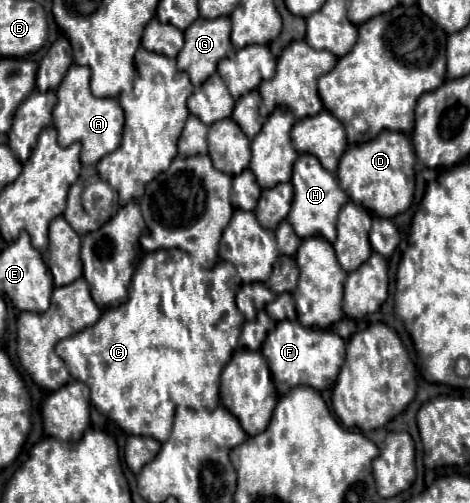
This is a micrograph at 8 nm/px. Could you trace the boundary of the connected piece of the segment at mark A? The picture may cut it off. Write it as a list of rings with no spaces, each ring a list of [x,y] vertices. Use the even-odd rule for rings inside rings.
[[[72,65],[62,79],[58,91],[58,103],[54,107],[54,127],[58,131],[58,143],[68,147],[76,141],[82,143],[82,157],[84,165],[96,165],[104,155],[112,153],[120,145],[120,131],[124,127],[124,111],[116,99],[100,99],[94,97],[90,91],[90,69],[82,65]]]

